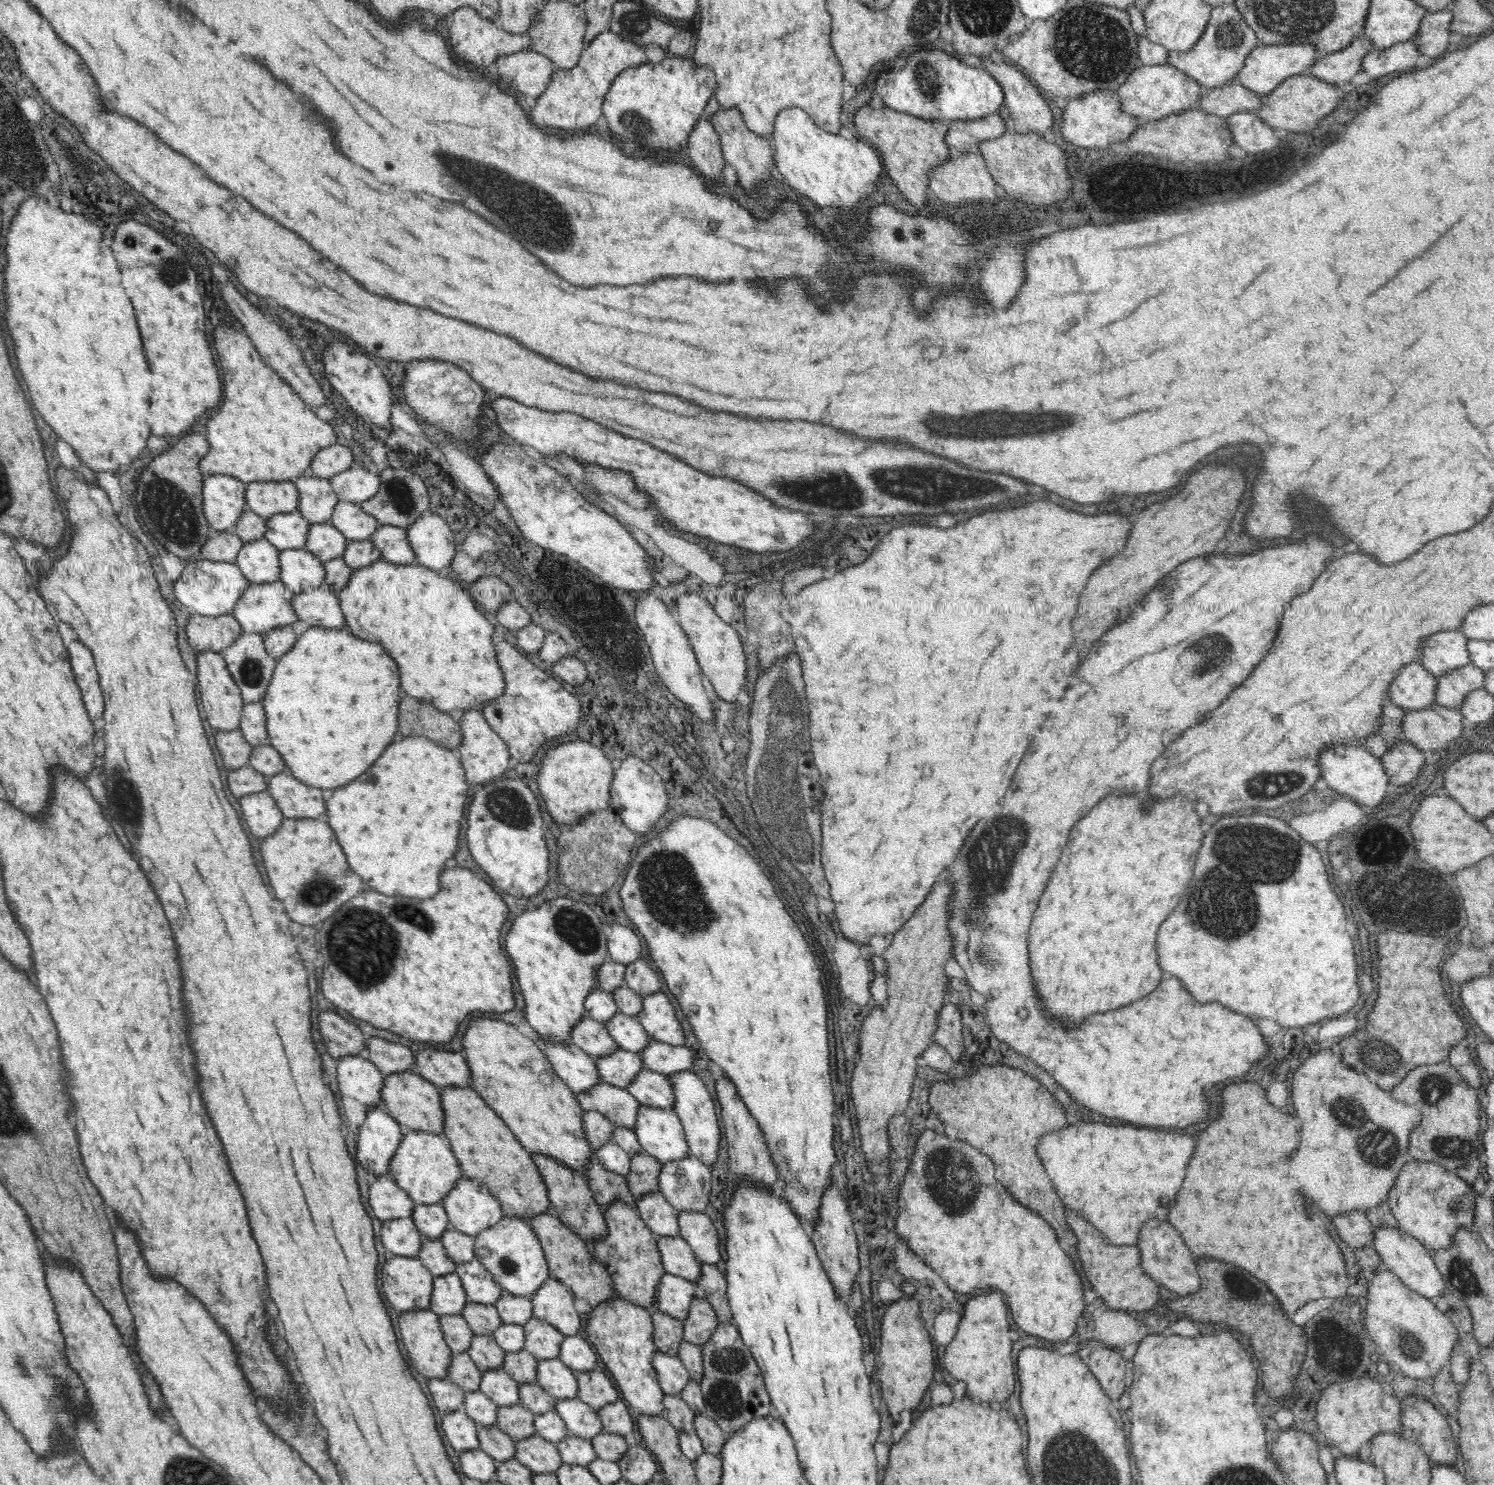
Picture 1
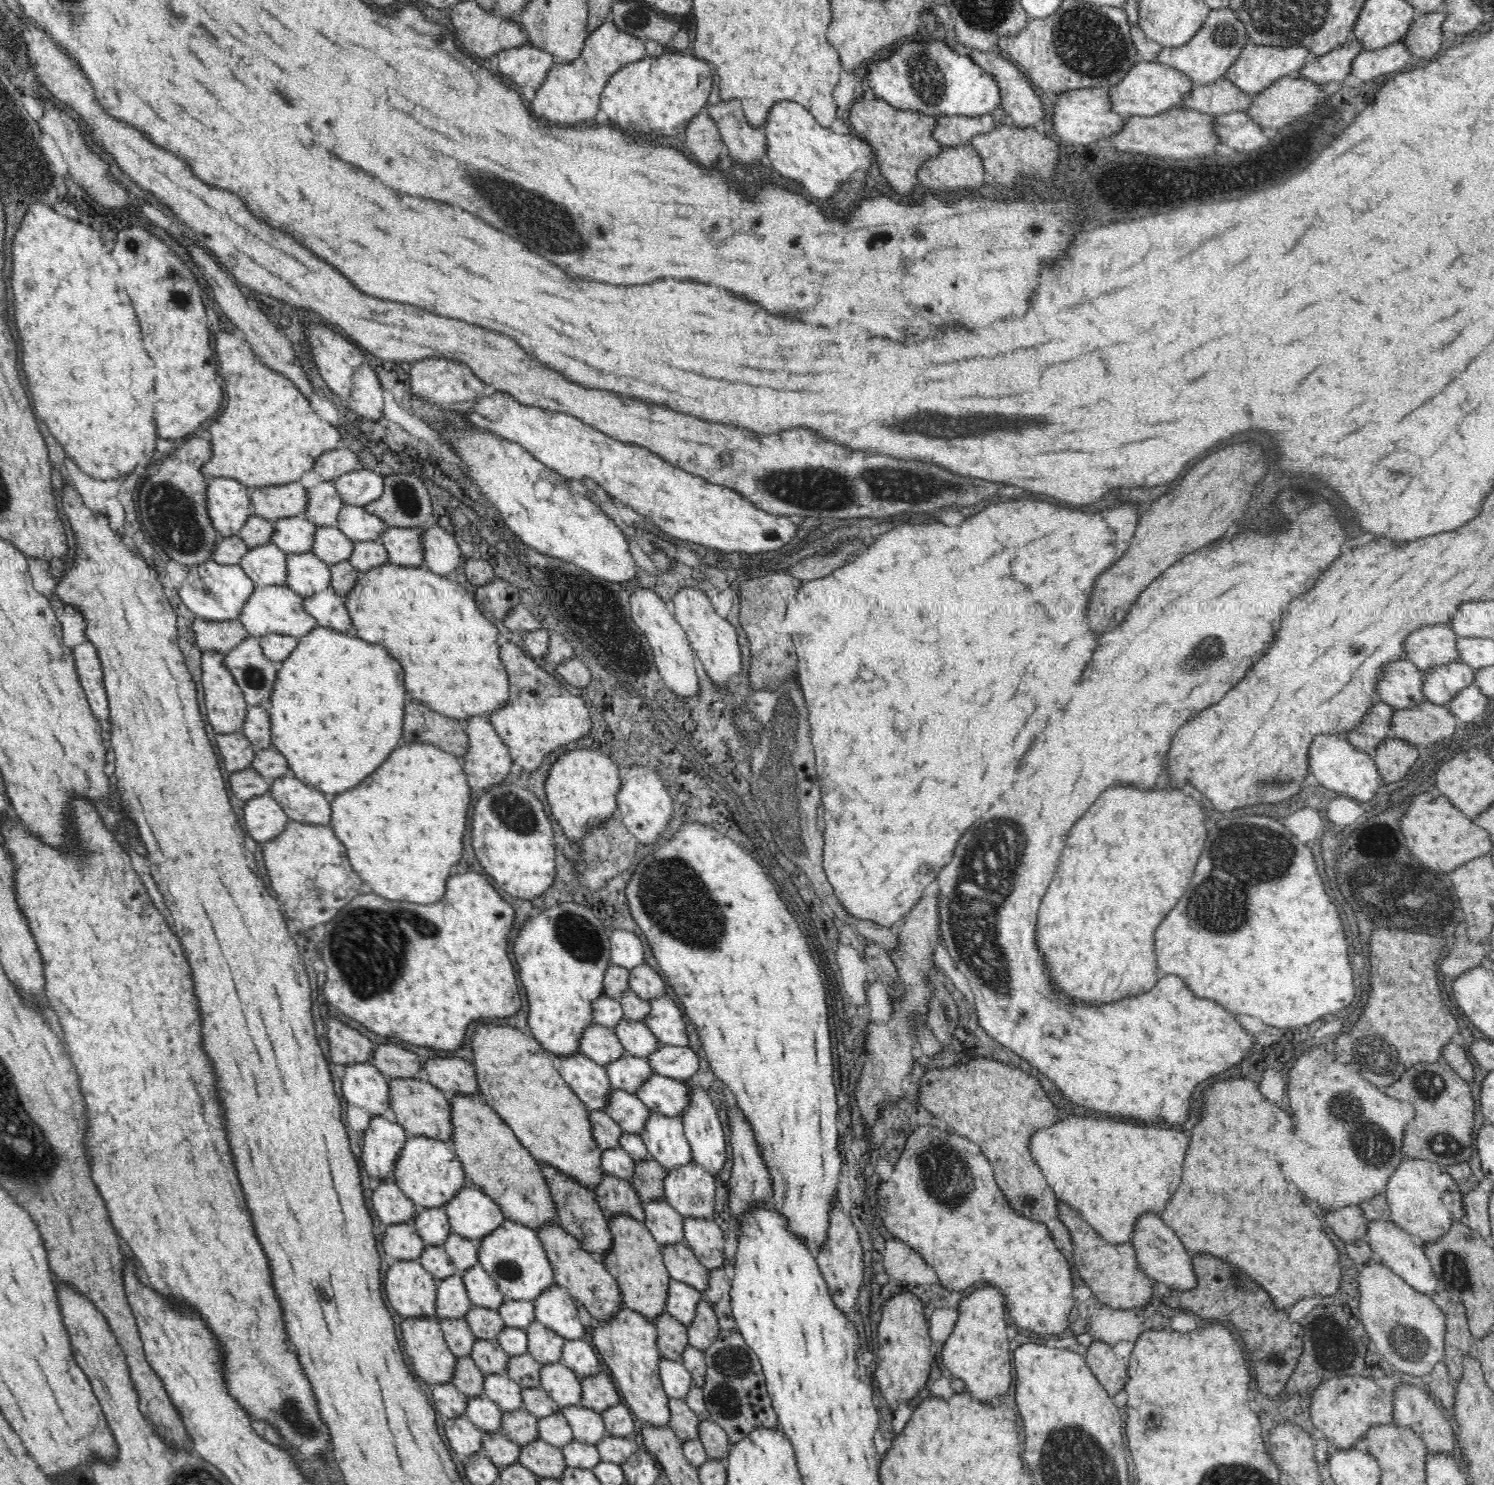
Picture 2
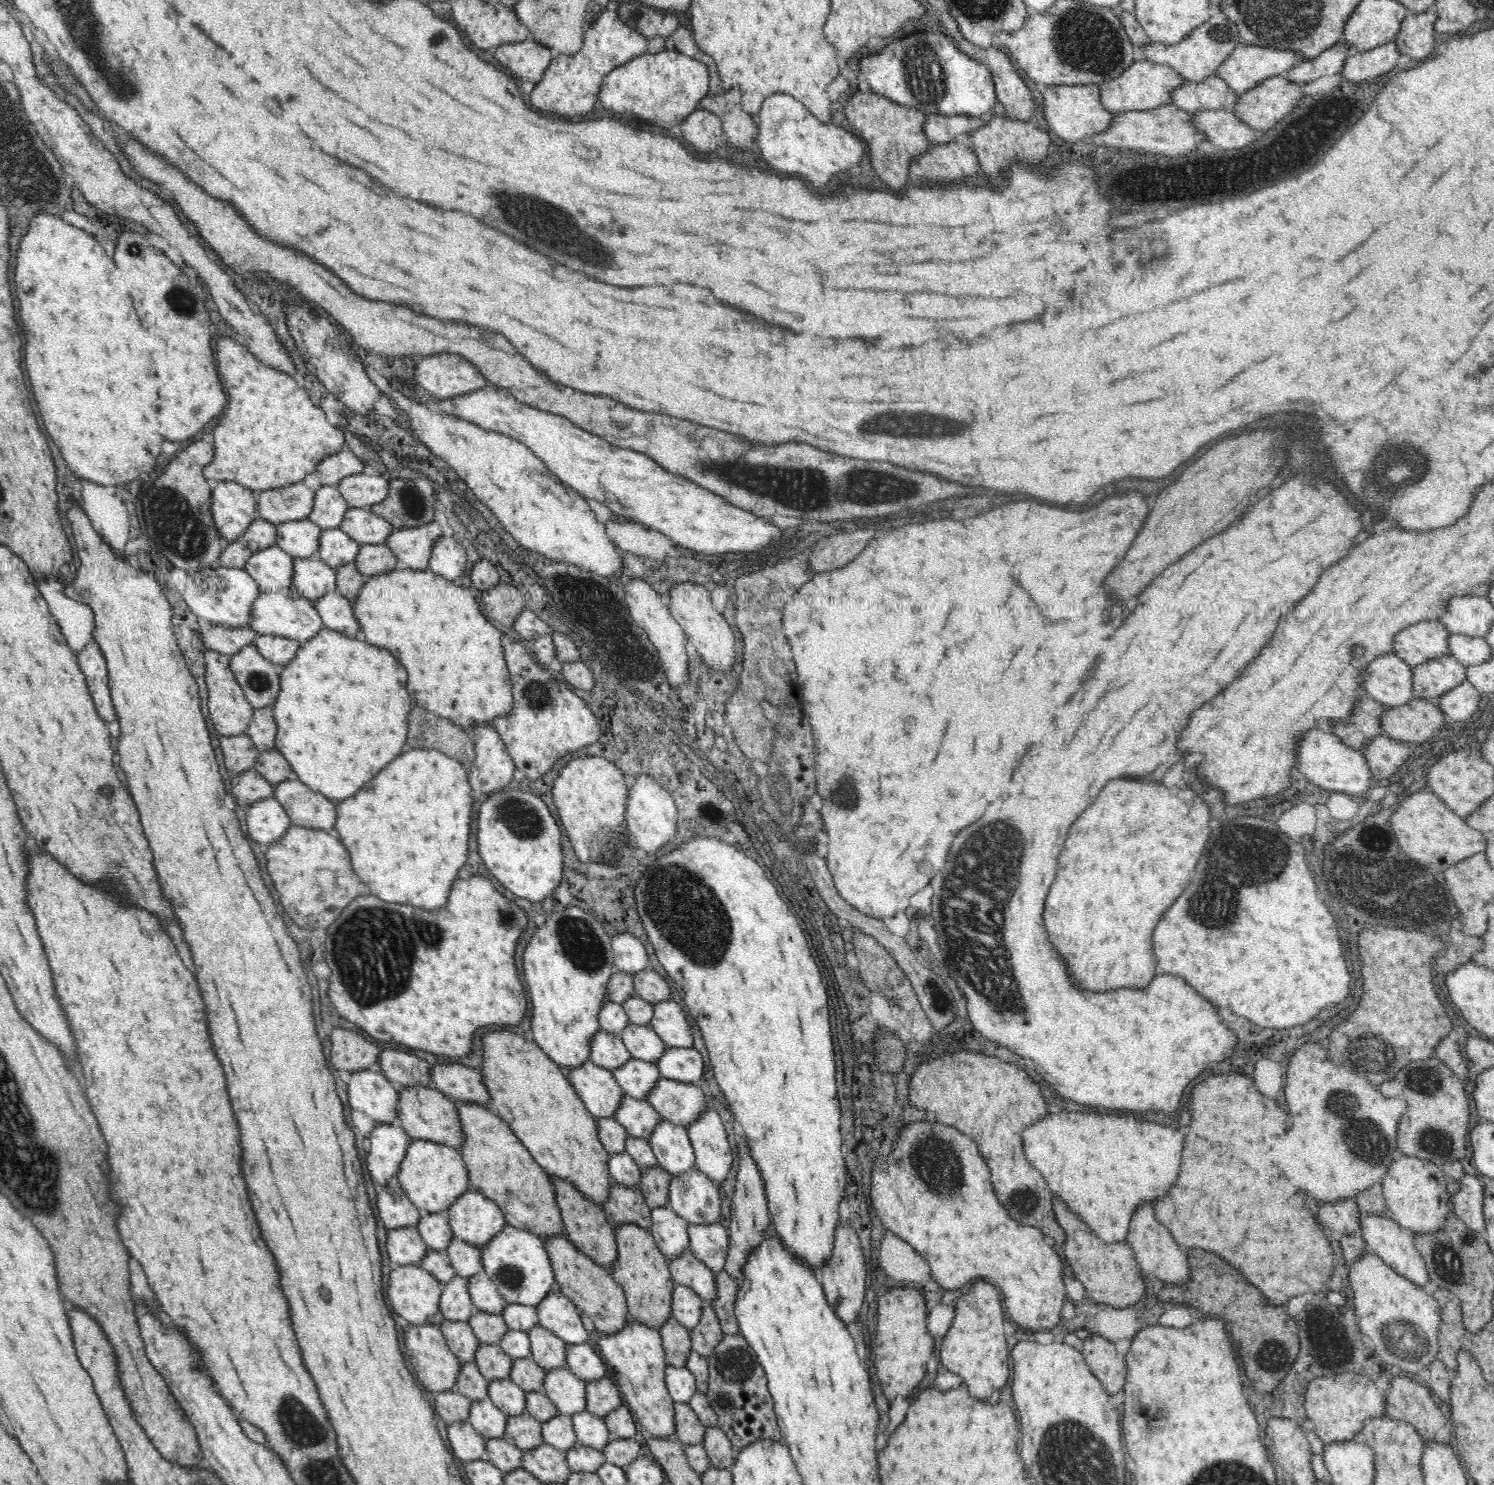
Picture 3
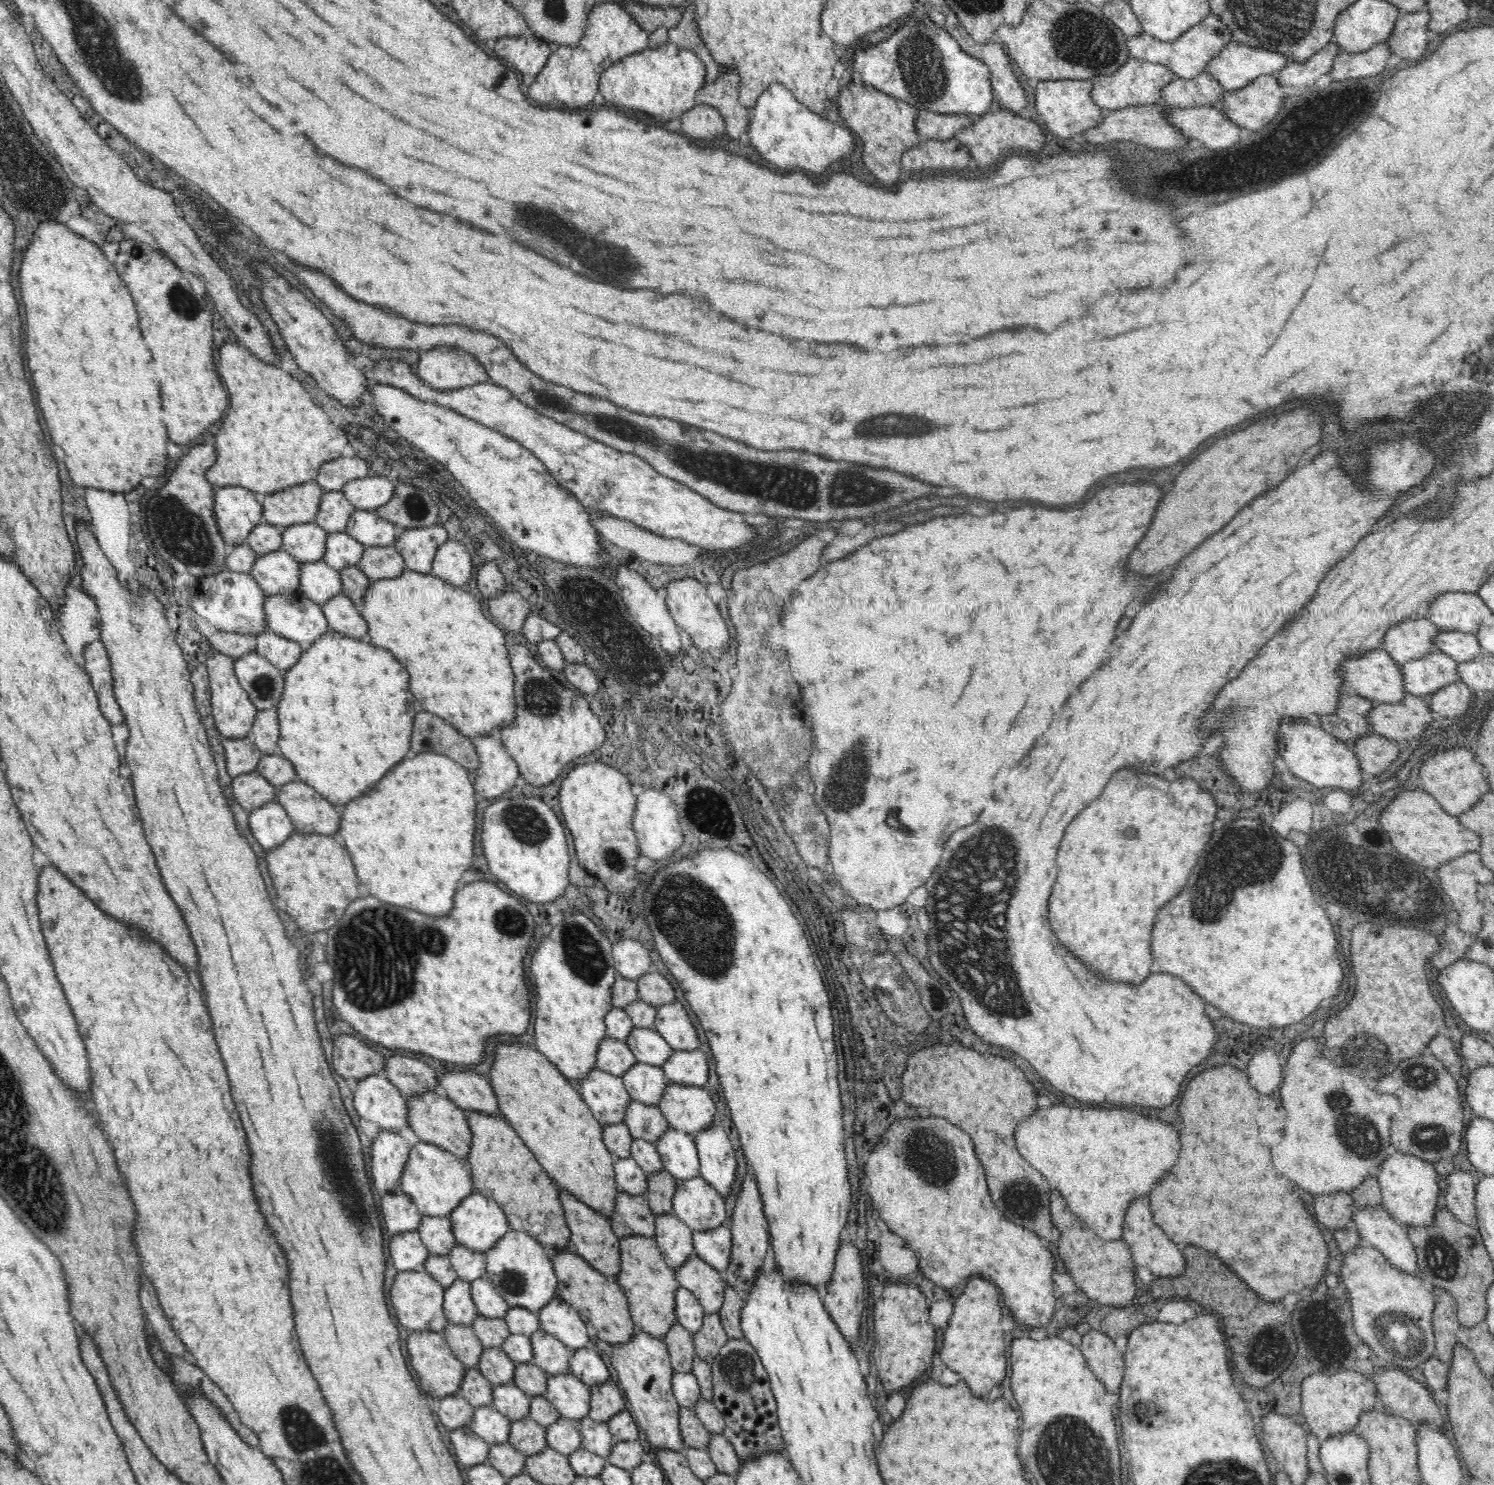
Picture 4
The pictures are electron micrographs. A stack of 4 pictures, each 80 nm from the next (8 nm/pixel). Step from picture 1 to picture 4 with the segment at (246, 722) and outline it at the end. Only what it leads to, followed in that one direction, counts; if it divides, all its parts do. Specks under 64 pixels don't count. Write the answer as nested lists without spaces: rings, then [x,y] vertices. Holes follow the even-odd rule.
[[[276,708],[257,709],[256,718],[247,735],[263,754],[275,754],[278,751],[279,720]]]

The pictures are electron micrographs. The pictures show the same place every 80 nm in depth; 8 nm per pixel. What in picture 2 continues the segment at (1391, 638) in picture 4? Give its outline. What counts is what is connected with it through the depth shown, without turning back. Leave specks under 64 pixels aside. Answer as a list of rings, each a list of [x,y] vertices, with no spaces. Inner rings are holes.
[[[1446,624],[1432,625],[1410,634],[1406,640],[1407,658],[1420,670],[1462,662],[1458,651],[1458,634]]]

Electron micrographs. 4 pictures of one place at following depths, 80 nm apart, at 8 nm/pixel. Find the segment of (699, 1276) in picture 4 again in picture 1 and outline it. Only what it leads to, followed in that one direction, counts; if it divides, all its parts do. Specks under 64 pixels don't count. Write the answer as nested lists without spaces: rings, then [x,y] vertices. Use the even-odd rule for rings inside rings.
[[[653,1233],[665,1272],[696,1282],[700,1263],[689,1244],[680,1236],[660,1236]]]

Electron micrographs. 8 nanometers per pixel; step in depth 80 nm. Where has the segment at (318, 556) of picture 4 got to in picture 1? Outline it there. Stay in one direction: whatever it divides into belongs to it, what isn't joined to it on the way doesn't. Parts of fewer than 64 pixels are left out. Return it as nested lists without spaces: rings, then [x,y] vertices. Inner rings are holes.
[[[298,510],[278,512],[266,518],[264,537],[279,551],[286,548],[303,548],[309,523]]]

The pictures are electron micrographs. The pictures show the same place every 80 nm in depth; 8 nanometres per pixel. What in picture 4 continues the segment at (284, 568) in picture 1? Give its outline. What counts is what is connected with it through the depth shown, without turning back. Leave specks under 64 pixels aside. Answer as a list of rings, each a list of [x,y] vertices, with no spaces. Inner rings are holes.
[[[323,560],[318,562],[300,563],[300,578],[298,578],[298,592],[306,595],[318,605],[328,598],[341,594],[342,581],[340,573]]]

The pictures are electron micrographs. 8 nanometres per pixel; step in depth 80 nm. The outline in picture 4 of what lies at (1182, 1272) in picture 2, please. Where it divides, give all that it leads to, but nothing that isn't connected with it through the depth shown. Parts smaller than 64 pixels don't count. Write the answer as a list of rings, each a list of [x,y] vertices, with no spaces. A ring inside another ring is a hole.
[[[1138,1198],[1129,1204],[1124,1221],[1123,1240],[1128,1243],[1136,1268],[1144,1266],[1156,1276],[1170,1278],[1179,1277],[1185,1271],[1183,1252],[1180,1252],[1180,1248],[1152,1220],[1150,1202],[1146,1198]]]

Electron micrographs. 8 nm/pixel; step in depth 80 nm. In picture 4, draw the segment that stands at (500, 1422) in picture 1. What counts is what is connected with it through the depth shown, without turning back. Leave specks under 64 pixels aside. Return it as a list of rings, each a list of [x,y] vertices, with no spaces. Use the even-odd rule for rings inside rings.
[[[530,1416],[510,1422],[510,1434],[507,1440],[525,1456],[532,1456],[547,1447],[545,1427]]]

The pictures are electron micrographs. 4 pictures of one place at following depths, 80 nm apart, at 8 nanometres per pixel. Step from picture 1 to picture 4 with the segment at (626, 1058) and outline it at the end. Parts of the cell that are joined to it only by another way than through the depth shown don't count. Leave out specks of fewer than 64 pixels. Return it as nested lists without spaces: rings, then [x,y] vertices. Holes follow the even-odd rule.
[[[634,1062],[620,1078],[630,1098],[652,1105],[658,1104],[668,1081],[662,1067],[642,1062]]]

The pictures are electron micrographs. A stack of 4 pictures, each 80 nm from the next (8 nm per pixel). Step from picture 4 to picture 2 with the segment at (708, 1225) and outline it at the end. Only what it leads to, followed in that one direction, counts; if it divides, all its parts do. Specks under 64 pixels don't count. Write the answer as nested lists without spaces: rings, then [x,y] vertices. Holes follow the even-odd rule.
[[[697,1162],[667,1170],[663,1197],[681,1215],[712,1217],[714,1212],[715,1176]]]

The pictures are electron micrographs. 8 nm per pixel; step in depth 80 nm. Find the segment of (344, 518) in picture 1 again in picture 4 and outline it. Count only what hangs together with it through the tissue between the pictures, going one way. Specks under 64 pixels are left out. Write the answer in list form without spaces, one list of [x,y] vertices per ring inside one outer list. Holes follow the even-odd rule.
[[[355,509],[354,512],[348,516],[345,532],[365,546],[390,547],[394,543],[394,540],[396,540],[399,528],[394,526],[391,522],[384,520],[381,516],[378,516],[374,510],[366,511]]]

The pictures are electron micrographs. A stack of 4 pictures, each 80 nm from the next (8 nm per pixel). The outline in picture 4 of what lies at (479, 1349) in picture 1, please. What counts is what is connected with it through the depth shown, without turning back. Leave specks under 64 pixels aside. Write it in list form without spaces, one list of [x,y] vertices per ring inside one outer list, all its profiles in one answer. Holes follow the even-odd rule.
[[[501,1347],[483,1348],[477,1368],[493,1384],[504,1384],[513,1380],[515,1362]]]

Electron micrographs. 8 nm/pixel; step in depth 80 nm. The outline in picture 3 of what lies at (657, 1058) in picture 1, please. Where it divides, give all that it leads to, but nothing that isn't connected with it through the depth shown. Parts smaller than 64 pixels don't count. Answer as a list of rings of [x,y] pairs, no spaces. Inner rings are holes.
[[[667,1047],[655,1063],[662,1077],[684,1083],[700,1079],[704,1070],[702,1056],[694,1047]]]

